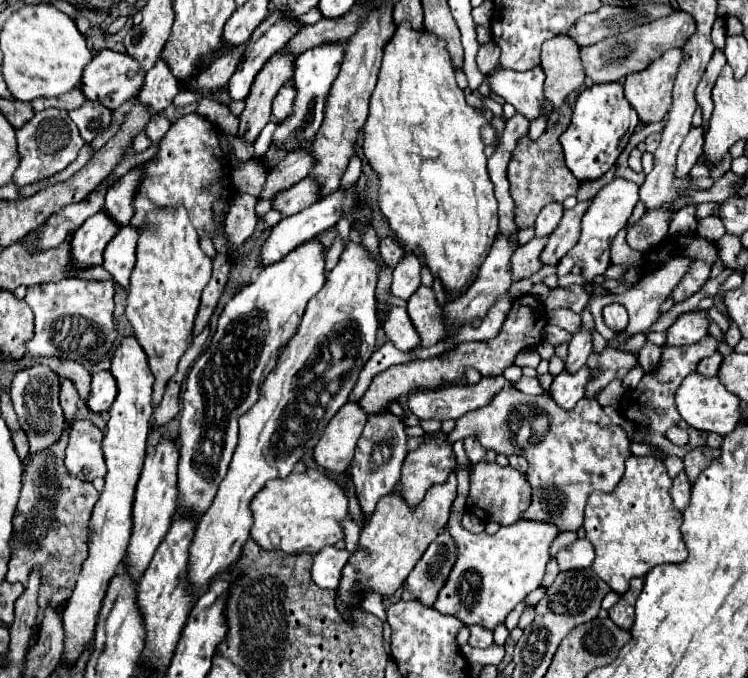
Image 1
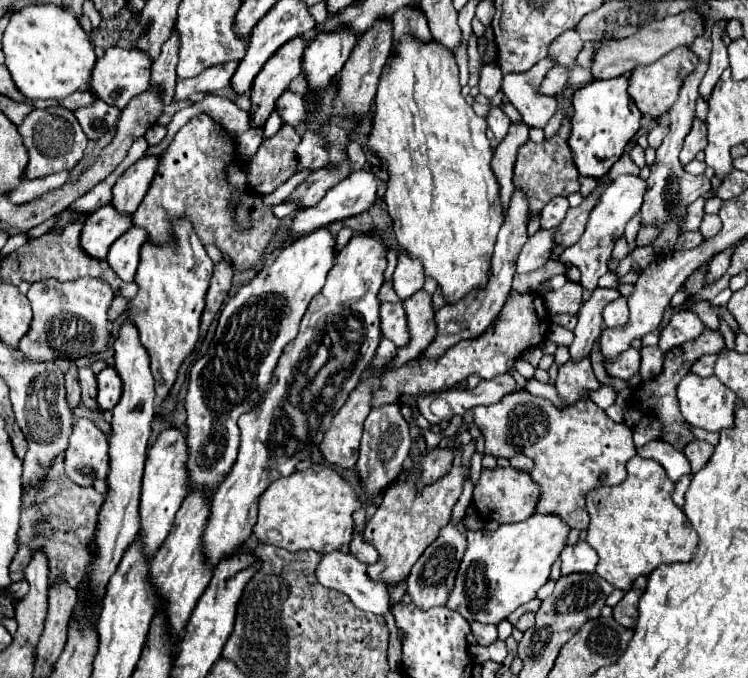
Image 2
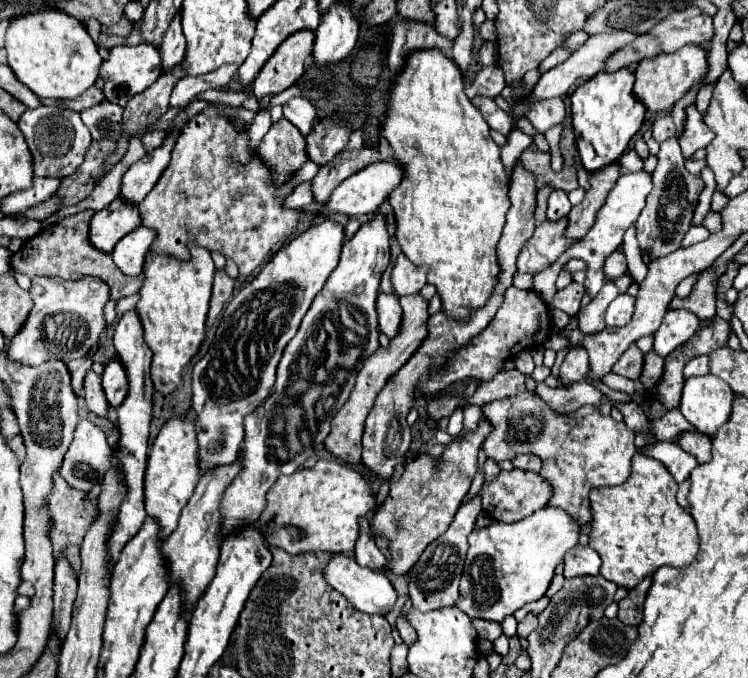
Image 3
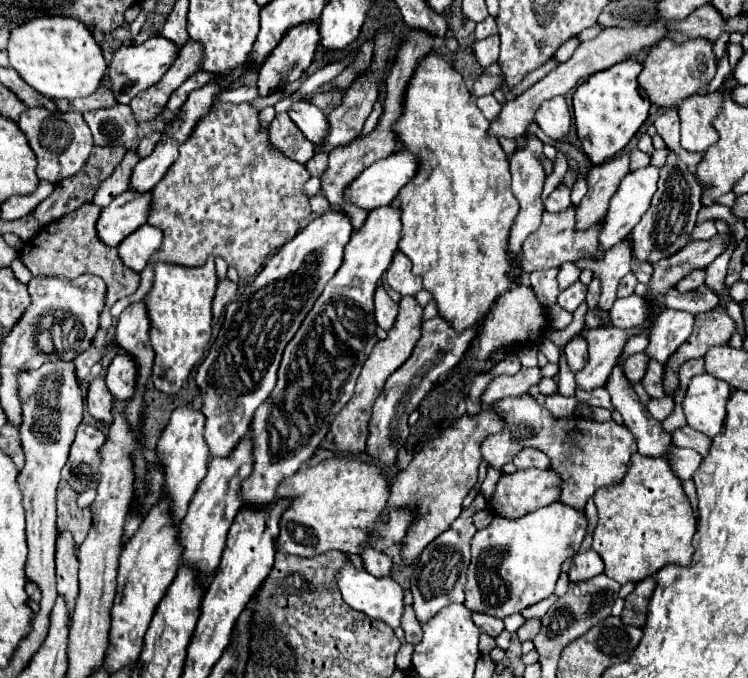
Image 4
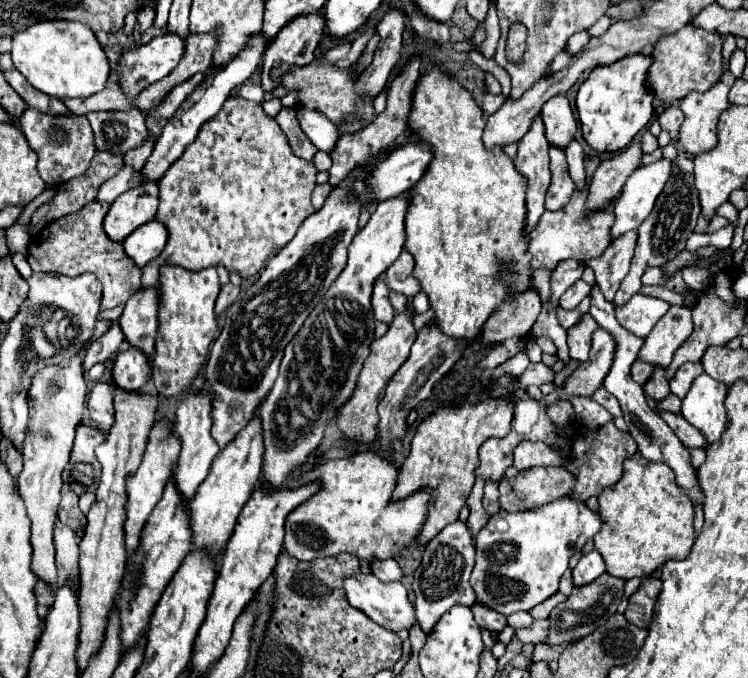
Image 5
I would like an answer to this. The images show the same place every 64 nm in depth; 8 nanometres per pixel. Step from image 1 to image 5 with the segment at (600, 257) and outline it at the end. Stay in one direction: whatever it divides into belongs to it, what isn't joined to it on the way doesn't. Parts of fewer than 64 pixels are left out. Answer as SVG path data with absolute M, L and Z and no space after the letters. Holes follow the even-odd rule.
M658 160L636 168L636 172L628 176L620 196L614 200L616 222L612 224L612 240L642 224L642 220L652 212L652 206L668 182L670 172L672 162ZM592 286L592 292L590 292L590 310L588 310L588 314L598 322L600 328L608 330L608 332L614 336L614 340L616 340L616 356L614 356L614 364L612 364L612 368L610 368L606 380L604 380L604 388L606 388L612 396L616 396L616 400L618 400L618 404L620 404L620 408L622 408L622 416L624 416L624 420L626 420L626 424L628 424L628 432L632 434L632 438L634 438L636 444L638 444L638 452L640 452L642 456L646 456L648 460L660 460L660 462L668 464L668 466L674 470L676 482L680 484L680 488L692 498L694 504L702 504L704 496L702 496L700 486L698 486L698 480L696 480L696 470L690 466L688 448L674 436L674 432L670 430L670 426L646 404L642 386L636 384L636 382L632 380L632 376L630 376L630 364L636 360L636 356L638 356L638 352L640 352L642 344L644 344L644 338L638 338L638 336L630 334L628 330L624 330L624 328L618 324L618 320L616 320L616 316L614 316L614 306L604 300L604 296L602 296L602 292L600 292L598 286Z

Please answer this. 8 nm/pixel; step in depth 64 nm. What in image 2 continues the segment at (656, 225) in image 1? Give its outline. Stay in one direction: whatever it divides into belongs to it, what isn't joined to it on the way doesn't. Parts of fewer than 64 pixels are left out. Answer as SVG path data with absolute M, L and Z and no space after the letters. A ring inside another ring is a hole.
M642 224L636 234L636 248L650 246L652 240L656 240L656 228L644 228L644 224Z

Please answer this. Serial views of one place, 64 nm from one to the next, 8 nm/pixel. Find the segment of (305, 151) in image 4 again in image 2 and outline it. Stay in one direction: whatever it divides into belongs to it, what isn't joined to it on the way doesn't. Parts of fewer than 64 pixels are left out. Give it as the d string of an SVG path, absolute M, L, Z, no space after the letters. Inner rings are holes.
M284 124L272 138L262 144L252 162L246 164L244 172L248 172L248 184L266 196L274 192L280 184L284 184L296 170L296 154L294 148L300 144L300 136L288 124Z

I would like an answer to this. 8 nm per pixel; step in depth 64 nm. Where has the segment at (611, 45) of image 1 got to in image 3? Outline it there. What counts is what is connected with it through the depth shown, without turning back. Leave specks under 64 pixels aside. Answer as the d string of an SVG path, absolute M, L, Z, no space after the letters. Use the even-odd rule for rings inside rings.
M688 6L686 10L680 10L680 12L674 12L670 16L666 16L664 20L660 20L652 30L648 30L646 34L640 34L632 44L626 44L624 48L620 48L620 52L616 52L616 56L612 56L612 60L608 60L608 64L602 68L602 72L616 72L620 68L630 68L630 66L636 66L640 60L644 58L654 58L658 54L666 54L666 52L674 52L686 44L700 44L700 46L710 46L710 40L712 40L712 32L714 32L714 26L712 26L712 18L706 16L700 8L692 8Z

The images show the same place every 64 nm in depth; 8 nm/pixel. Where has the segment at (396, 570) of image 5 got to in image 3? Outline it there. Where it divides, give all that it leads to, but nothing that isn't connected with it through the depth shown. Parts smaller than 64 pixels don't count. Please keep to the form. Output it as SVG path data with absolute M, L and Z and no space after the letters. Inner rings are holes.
M368 518L360 520L360 536L356 540L354 556L356 556L356 562L360 566L368 566L370 570L380 570L386 564L386 556L378 550L376 542L370 538L370 522L368 522Z

